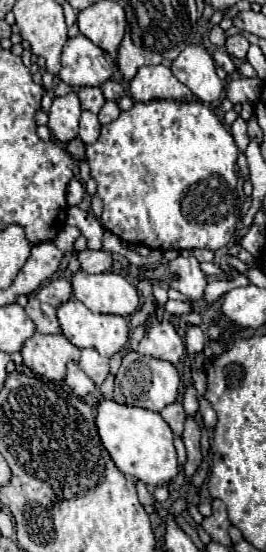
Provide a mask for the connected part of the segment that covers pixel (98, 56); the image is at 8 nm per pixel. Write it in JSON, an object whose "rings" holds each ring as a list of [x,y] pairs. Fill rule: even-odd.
{"rings":[[[83,34],[69,38],[61,52],[59,78],[73,88],[101,86],[113,74],[113,58]]]}

